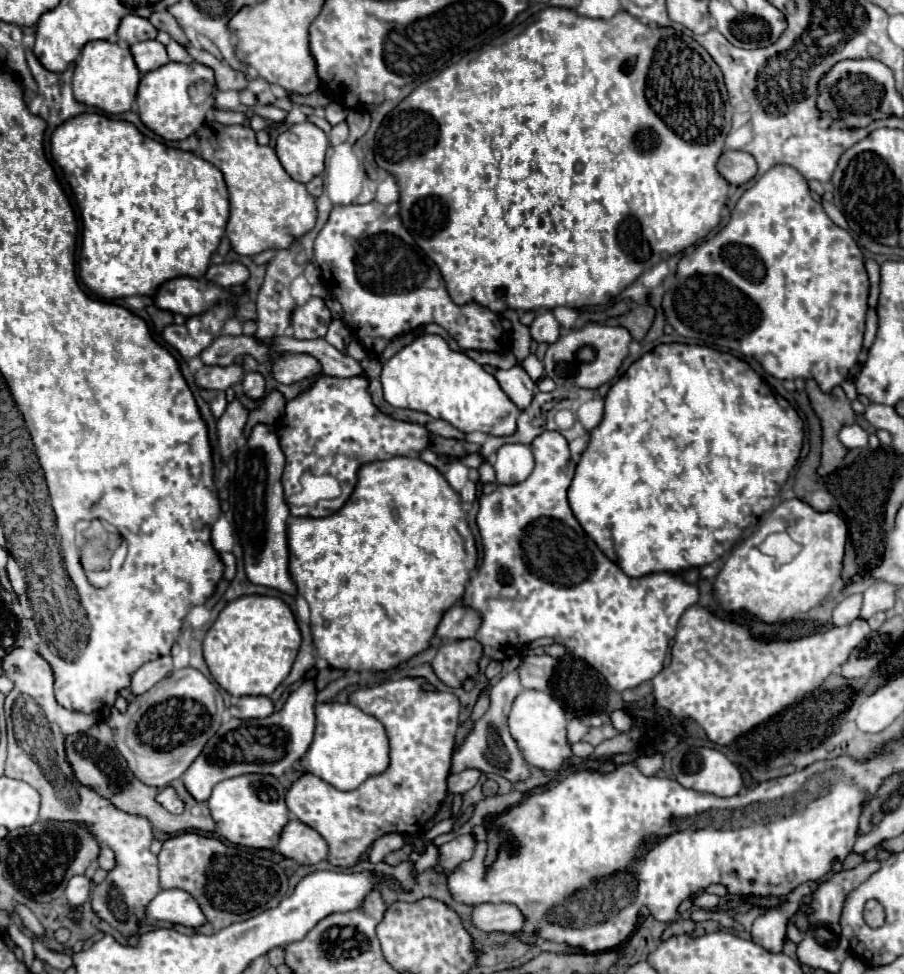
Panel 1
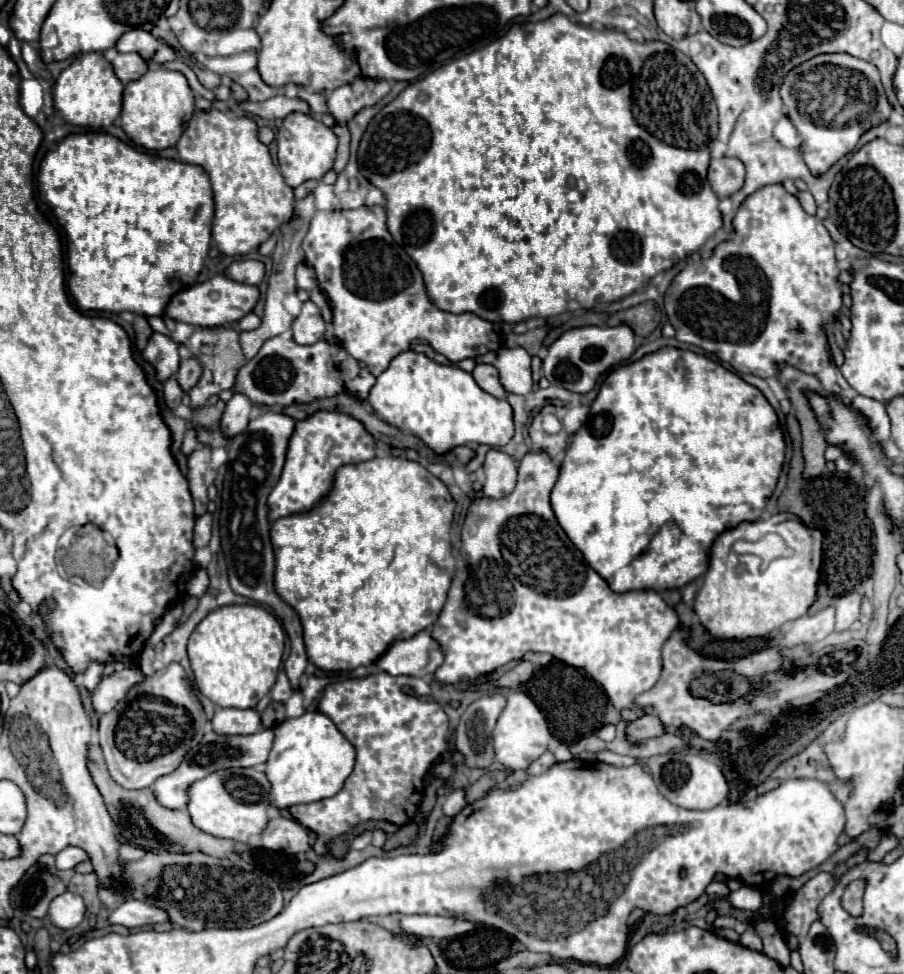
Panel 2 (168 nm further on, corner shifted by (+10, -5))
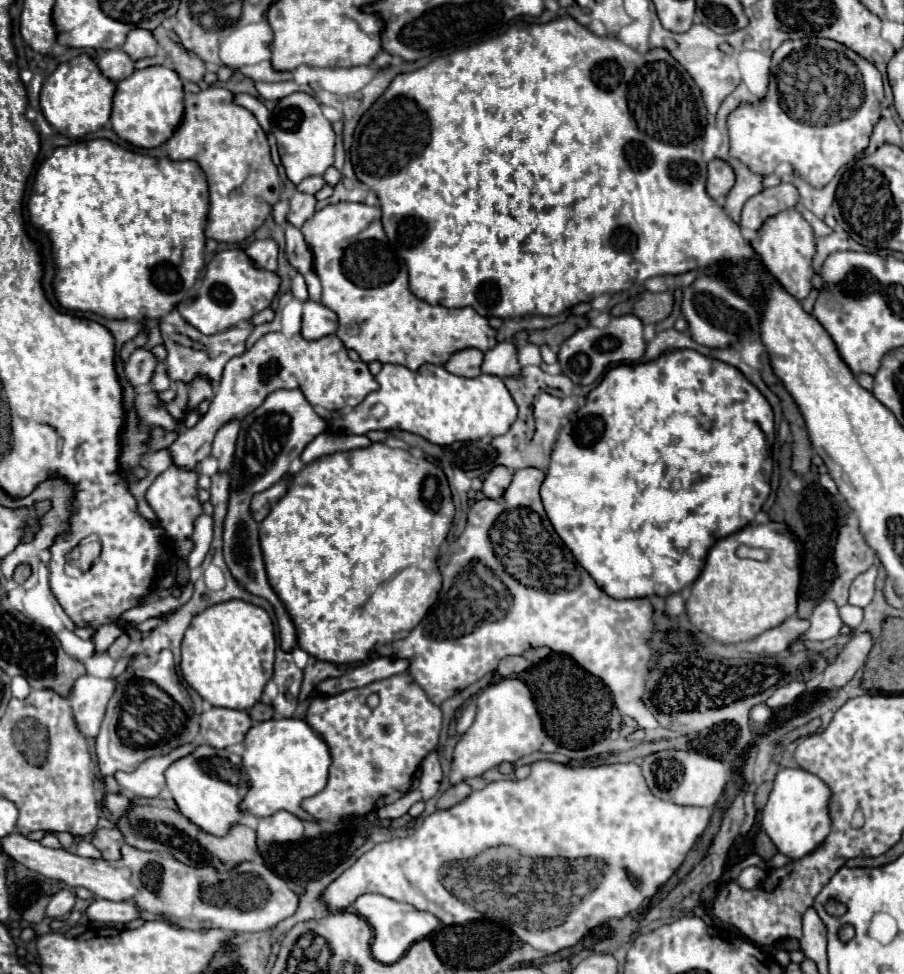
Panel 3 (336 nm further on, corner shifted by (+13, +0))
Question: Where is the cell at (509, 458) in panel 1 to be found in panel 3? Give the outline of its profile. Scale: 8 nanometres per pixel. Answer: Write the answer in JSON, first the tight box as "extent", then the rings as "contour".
{"extent":[482,466,512,498],"contour":[[[496,466],[496,468],[486,476],[482,492],[484,492],[486,498],[500,498],[500,496],[508,490],[510,482],[512,482],[512,470],[508,470],[508,468],[504,468],[504,466]]]}

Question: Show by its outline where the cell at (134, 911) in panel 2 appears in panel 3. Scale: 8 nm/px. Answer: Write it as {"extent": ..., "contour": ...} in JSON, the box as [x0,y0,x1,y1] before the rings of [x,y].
{"extent":[86,900,140,924],"contour":[[[92,900],[86,908],[86,916],[92,922],[106,922],[106,924],[128,924],[140,916],[134,902],[112,902],[112,900]]]}

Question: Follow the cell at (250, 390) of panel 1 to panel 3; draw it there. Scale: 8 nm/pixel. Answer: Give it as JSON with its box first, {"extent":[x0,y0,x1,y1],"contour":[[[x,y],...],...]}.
{"extent":[210,422,240,472],"contour":[[[228,422],[214,436],[210,456],[218,460],[218,472],[228,472],[232,468],[232,458],[234,458],[234,446],[236,446],[238,430],[240,430],[240,422]]]}

